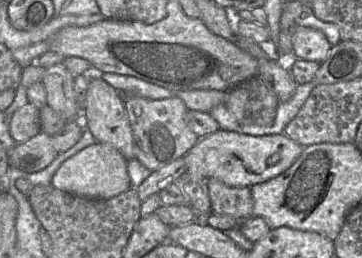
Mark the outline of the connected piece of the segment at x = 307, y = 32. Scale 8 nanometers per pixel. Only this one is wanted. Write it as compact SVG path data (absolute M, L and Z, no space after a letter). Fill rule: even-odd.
M303 26L296 27L292 46L296 58L320 64L327 59L332 47L321 31Z

